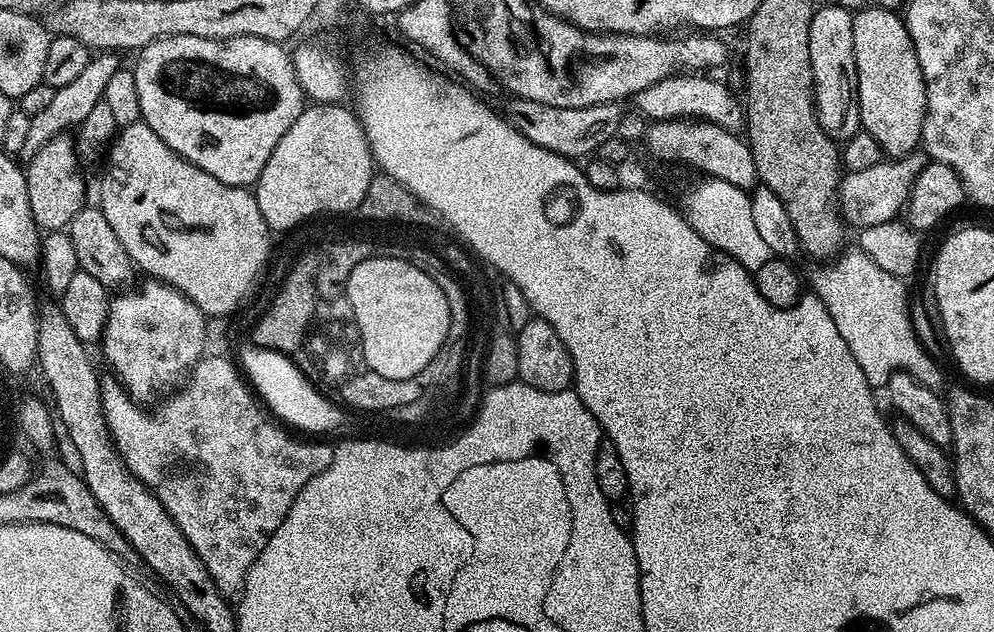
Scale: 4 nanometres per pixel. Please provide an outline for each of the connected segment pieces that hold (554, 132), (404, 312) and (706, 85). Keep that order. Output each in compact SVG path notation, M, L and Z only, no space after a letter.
M512 98L509 101L509 104L502 108L509 124L513 124L522 135L530 138L530 142L569 158L580 158L576 156L588 158L599 153L602 142L619 133L622 127L620 119L624 116L623 110L620 109L623 107L619 103L559 108L546 106L546 102L530 102L519 98Z
M380 256L372 263L357 268L352 276L351 294L352 302L348 308L363 324L364 360L371 371L390 379L409 379L418 375L432 359L436 358L447 338L451 314L446 294L442 294L438 282L430 278L430 274L426 274L410 261Z
M677 74L652 84L634 98L636 108L649 121L657 120L708 120L723 128L739 129L745 123L746 112L736 96L720 80L711 80L708 74Z

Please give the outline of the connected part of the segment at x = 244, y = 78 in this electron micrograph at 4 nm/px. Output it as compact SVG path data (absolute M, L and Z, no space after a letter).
M171 36L165 40L156 40L154 43L146 45L146 47L139 49L140 61L134 64L136 81L138 82L138 106L140 107L141 121L148 124L150 130L154 130L154 134L158 134L158 138L162 138L162 142L166 142L166 146L170 146L170 150L174 150L194 166L206 170L206 174L218 178L218 182L226 182L239 188L255 185L266 166L266 162L270 162L270 154L274 154L274 146L278 146L278 142L282 142L282 134L286 134L286 130L290 130L290 126L294 126L294 122L304 113L306 107L306 97L298 82L298 74L292 65L292 57L289 49L284 48L287 47L283 43L257 36L235 36L229 40Z

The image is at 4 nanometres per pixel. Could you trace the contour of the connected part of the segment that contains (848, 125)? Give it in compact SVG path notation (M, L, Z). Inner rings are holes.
M839 3L817 7L810 22L810 66L812 94L816 98L816 117L824 133L837 142L849 140L861 131L860 107L856 97L853 13Z

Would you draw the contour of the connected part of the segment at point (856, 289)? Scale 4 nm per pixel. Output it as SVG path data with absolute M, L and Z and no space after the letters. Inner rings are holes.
M841 251L827 266L820 266L815 295L834 318L838 334L850 346L858 366L862 366L862 374L876 390L883 389L893 372L898 371L908 373L927 388L939 389L940 368L920 345L908 317L908 288L904 285L907 283L899 276L886 274L866 253L848 251Z

